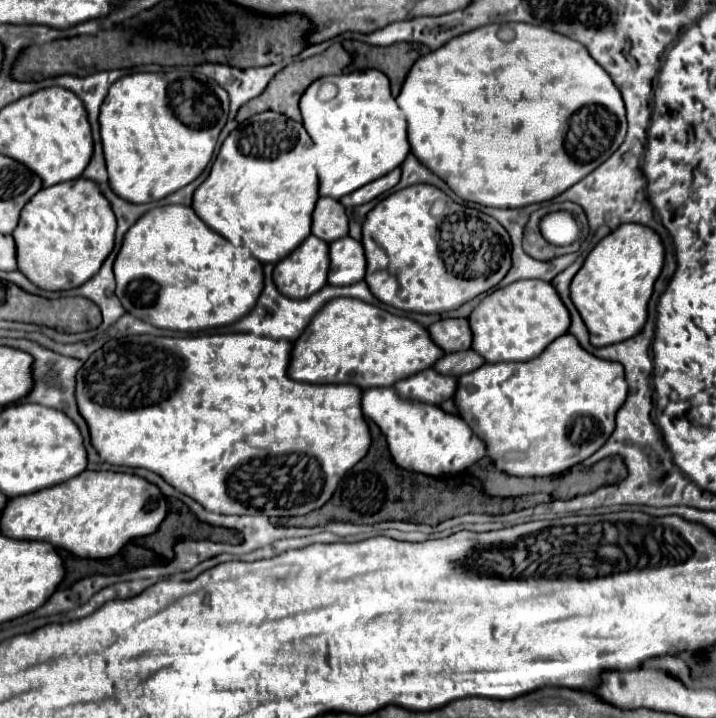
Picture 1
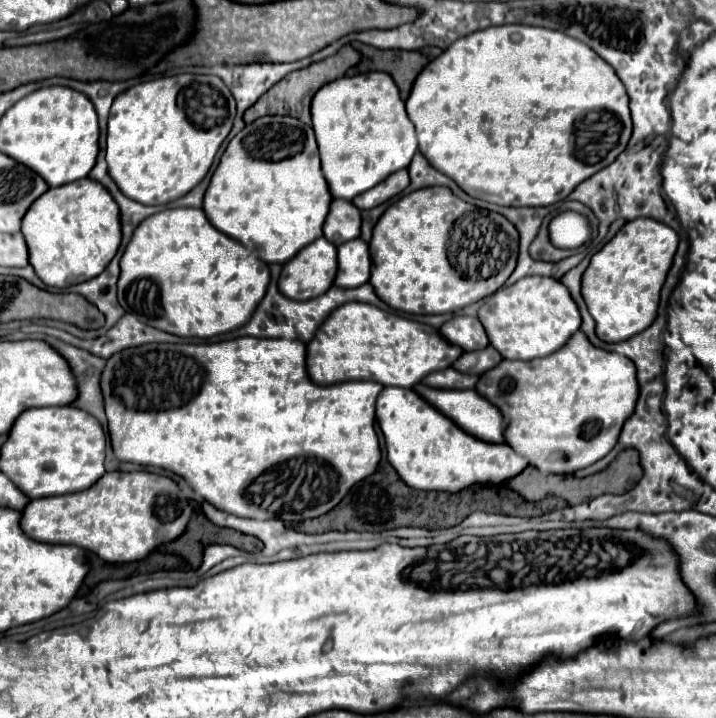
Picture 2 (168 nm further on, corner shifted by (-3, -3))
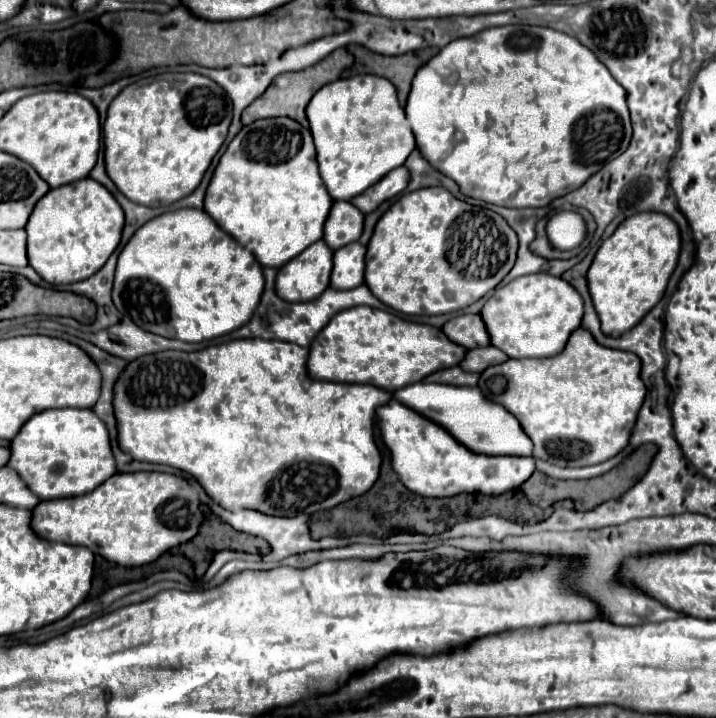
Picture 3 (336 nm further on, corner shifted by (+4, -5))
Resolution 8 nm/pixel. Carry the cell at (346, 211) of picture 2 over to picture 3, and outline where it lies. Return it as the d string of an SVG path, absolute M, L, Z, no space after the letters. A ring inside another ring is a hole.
M338 200L332 204L332 210L324 224L324 242L338 250L350 242L356 242L362 234L364 214L350 202Z

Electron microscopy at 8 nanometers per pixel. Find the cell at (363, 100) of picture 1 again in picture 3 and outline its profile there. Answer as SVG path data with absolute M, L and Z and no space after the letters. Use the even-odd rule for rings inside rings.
M358 74L352 78L341 78L326 84L316 96L310 100L306 108L306 116L310 122L310 134L316 150L316 160L320 166L320 176L330 192L332 200L352 200L362 194L366 188L382 180L390 170L402 166L410 152L416 148L412 130L406 122L406 114L396 98L396 88L380 76L374 74Z

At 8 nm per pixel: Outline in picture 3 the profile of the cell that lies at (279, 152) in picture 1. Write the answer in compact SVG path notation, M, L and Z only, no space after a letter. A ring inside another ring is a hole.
M264 118L244 126L222 154L206 190L204 210L208 216L244 248L254 252L262 266L280 268L298 252L322 238L322 226L332 198L318 174L316 150L308 128L290 118Z

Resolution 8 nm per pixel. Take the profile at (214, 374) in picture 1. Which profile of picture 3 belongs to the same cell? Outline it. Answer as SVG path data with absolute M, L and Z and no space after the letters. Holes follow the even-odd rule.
M232 340L232 342L226 342L226 344L220 344L220 346L210 346L210 348L204 348L204 350L198 350L198 352L178 352L178 350L164 350L164 352L156 352L156 354L146 354L146 356L140 356L132 362L126 364L126 368L120 372L116 384L114 384L114 416L116 416L116 428L118 428L118 444L120 444L120 450L130 454L132 460L140 460L140 462L152 462L152 464L166 464L166 466L172 466L172 468L178 468L186 474L190 474L192 478L198 480L198 484L206 490L206 494L218 502L222 508L230 510L230 512L236 512L236 510L258 510L262 514L268 514L268 516L298 516L298 514L316 514L320 510L330 510L354 496L360 496L362 492L366 492L378 478L378 472L380 472L380 452L378 452L378 446L374 442L374 412L378 406L382 406L386 400L392 398L390 392L382 390L382 388L376 388L372 384L338 384L338 382L316 382L316 380L310 380L308 372L306 372L306 358L308 358L308 348L302 348L298 344L286 344L282 340Z

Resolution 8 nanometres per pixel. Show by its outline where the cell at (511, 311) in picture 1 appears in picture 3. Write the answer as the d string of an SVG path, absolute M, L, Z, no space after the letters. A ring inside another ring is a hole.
M544 272L520 276L518 280L512 280L510 284L496 288L480 312L490 334L490 344L500 348L508 358L546 358L562 352L570 334L580 326L582 314L584 304L582 298L578 298L578 292L566 280Z

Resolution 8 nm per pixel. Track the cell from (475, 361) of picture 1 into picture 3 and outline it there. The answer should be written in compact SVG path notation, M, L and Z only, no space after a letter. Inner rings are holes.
M486 346L486 348L472 348L466 352L464 360L458 364L462 370L466 372L484 372L488 366L492 364L502 364L506 362L506 354L494 346Z

